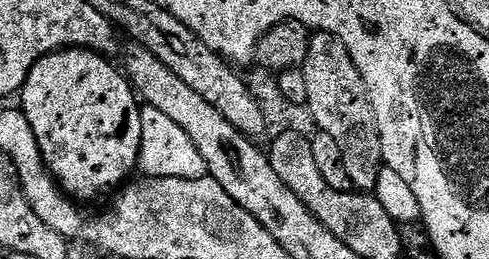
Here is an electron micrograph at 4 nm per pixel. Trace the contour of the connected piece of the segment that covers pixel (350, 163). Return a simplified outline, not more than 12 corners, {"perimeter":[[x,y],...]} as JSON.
{"perimeter":[[314,32],[303,72],[316,128],[353,189],[376,190],[379,123],[335,35]]}

